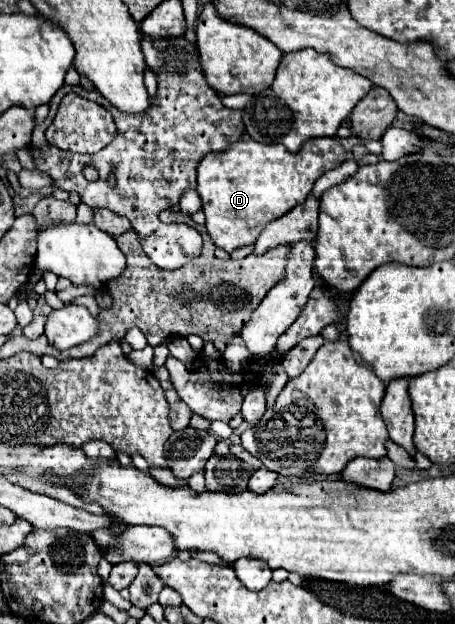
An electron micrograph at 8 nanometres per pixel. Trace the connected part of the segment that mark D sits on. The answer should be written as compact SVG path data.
M335 136L311 138L295 154L283 150L283 144L267 146L255 140L239 140L223 152L209 152L197 168L197 192L203 200L211 240L227 252L253 244L265 224L303 204L315 180L345 160L347 150Z

